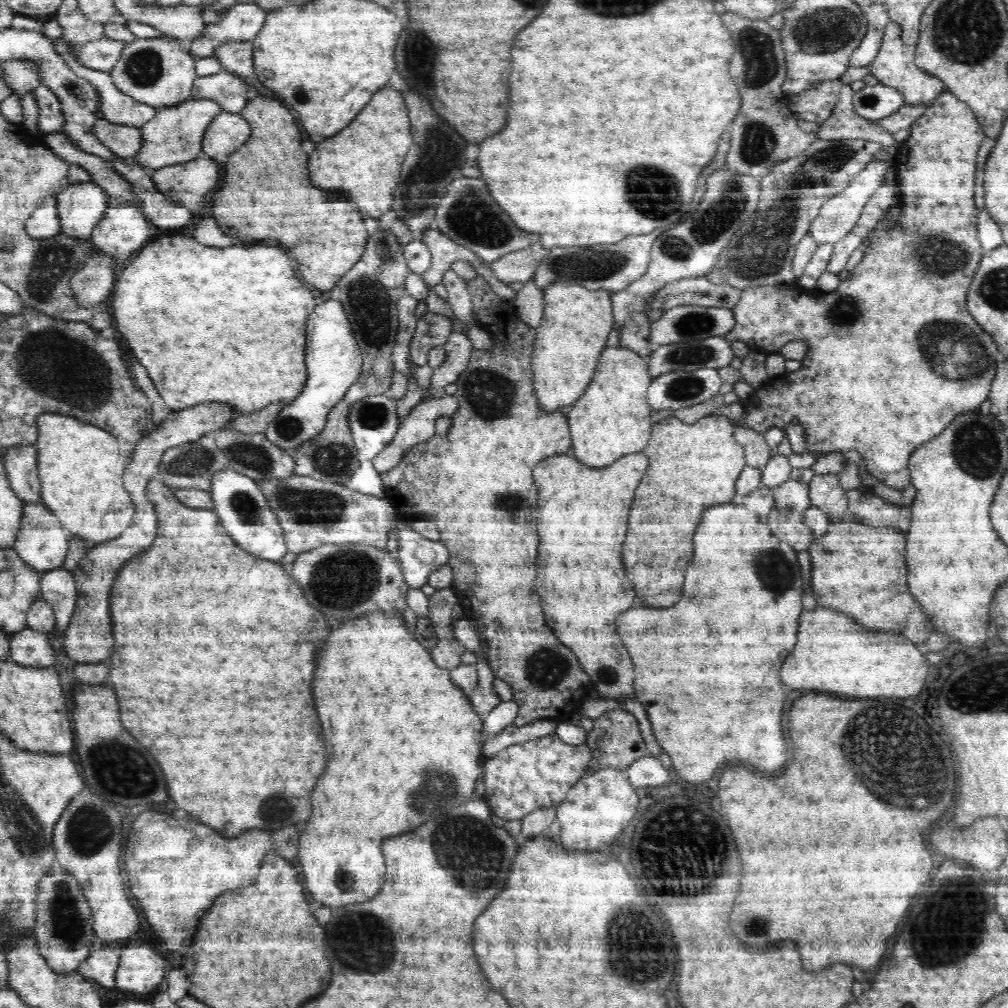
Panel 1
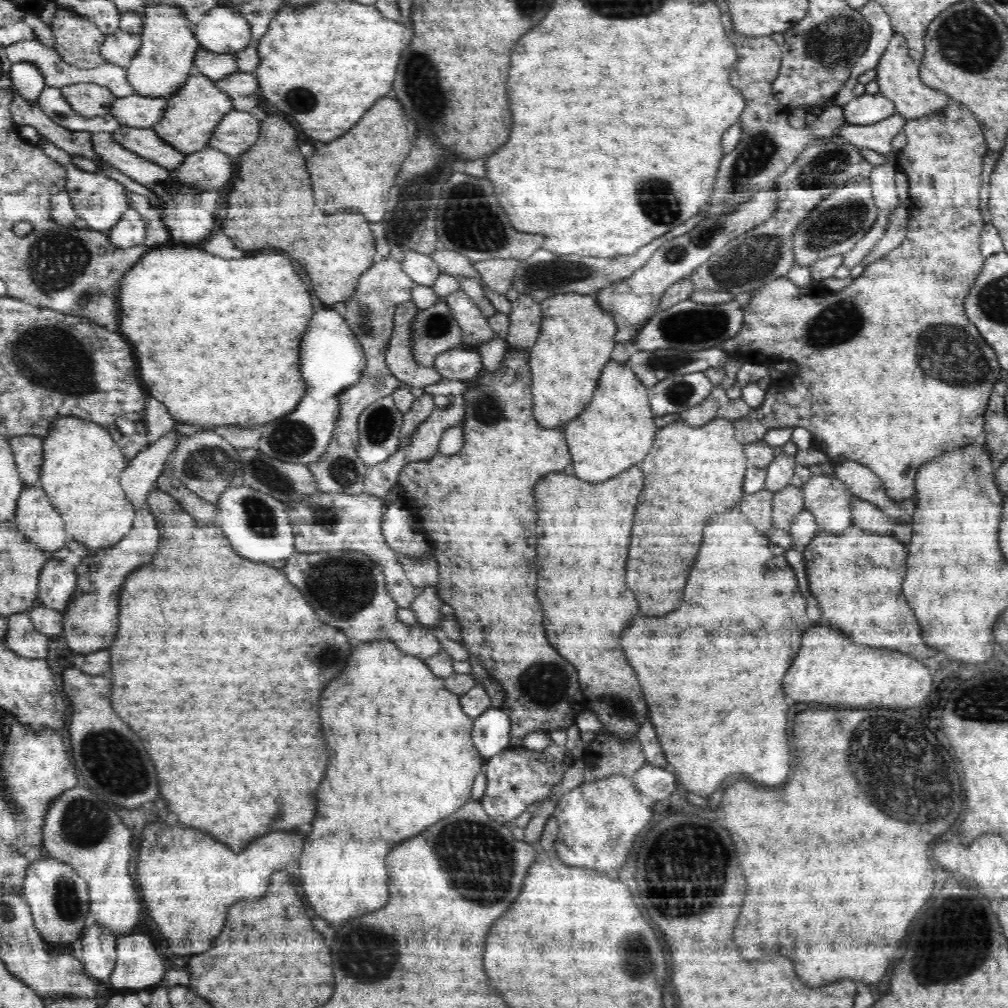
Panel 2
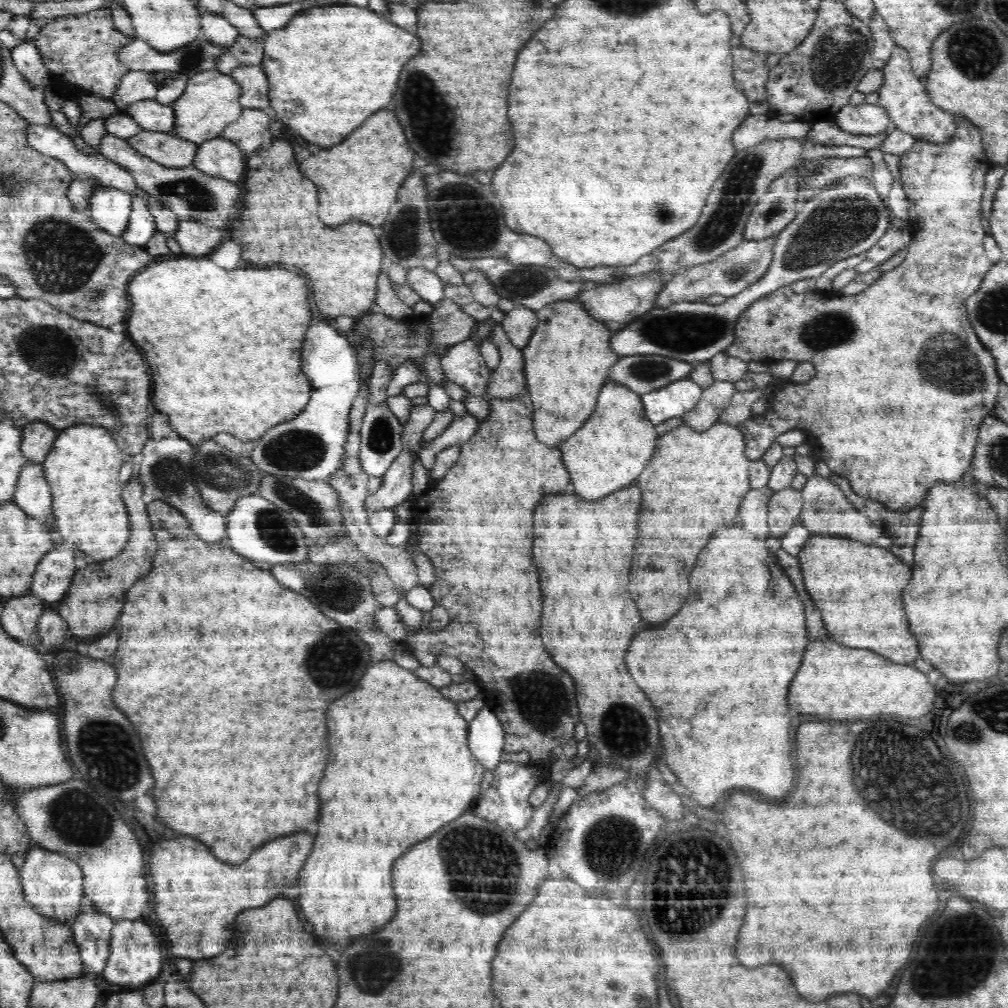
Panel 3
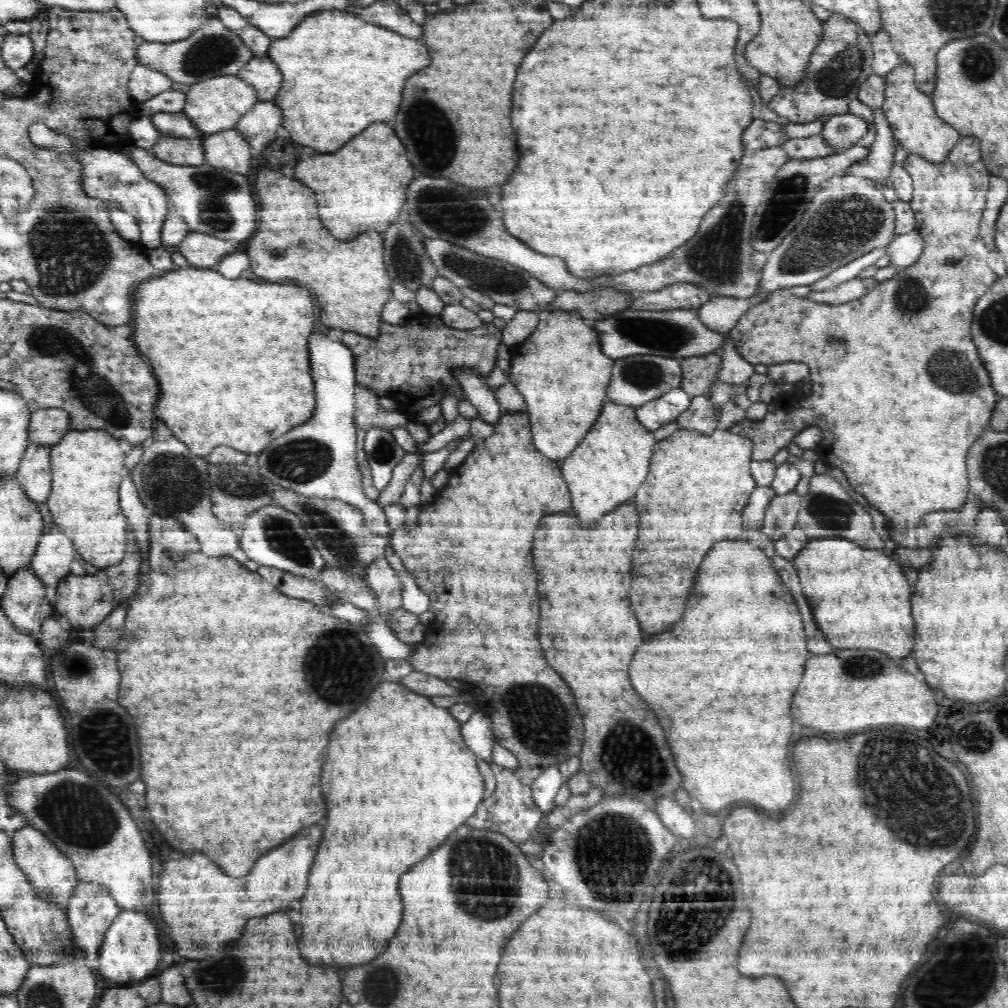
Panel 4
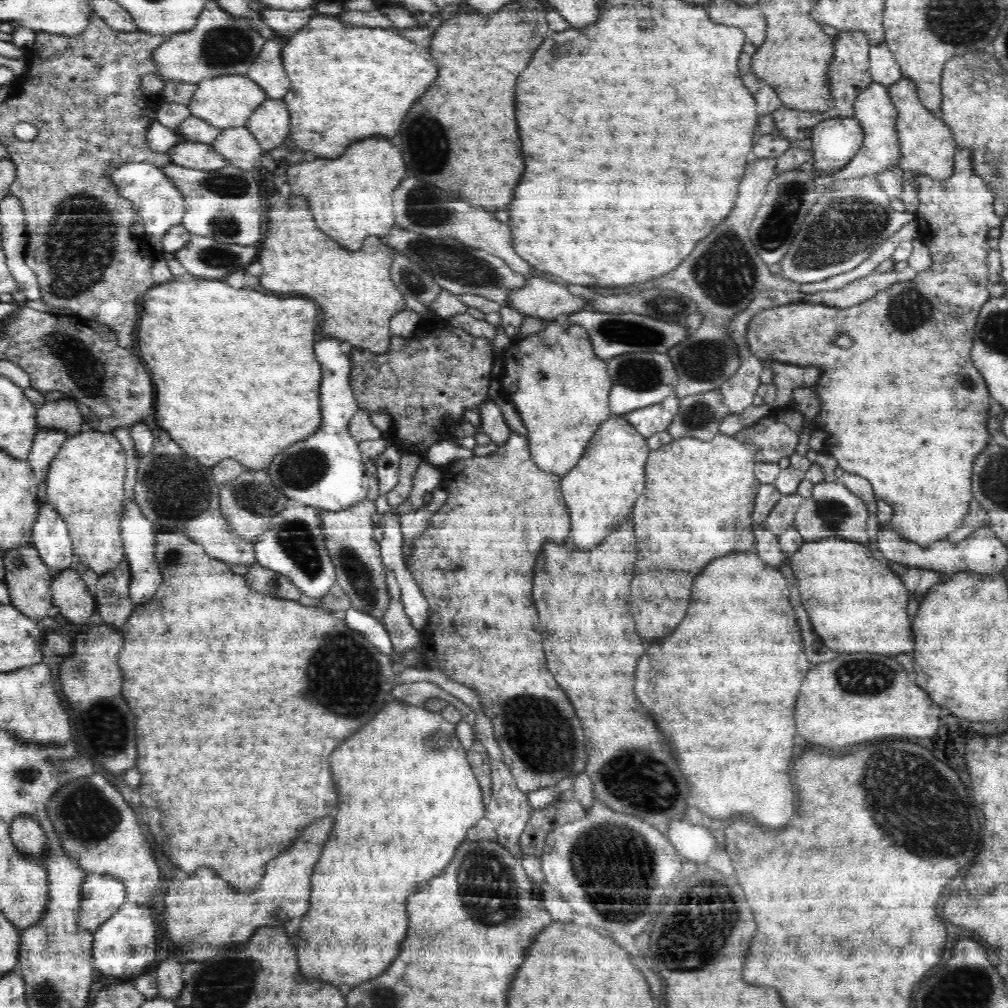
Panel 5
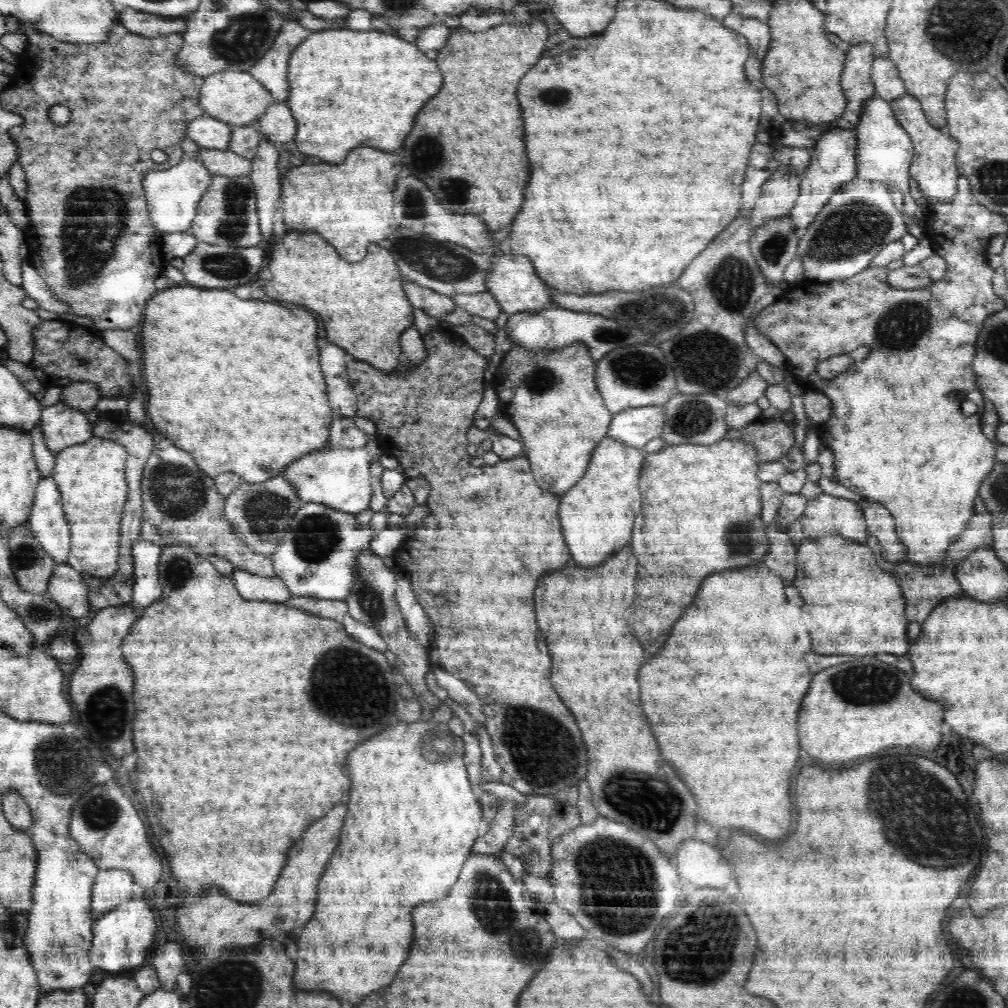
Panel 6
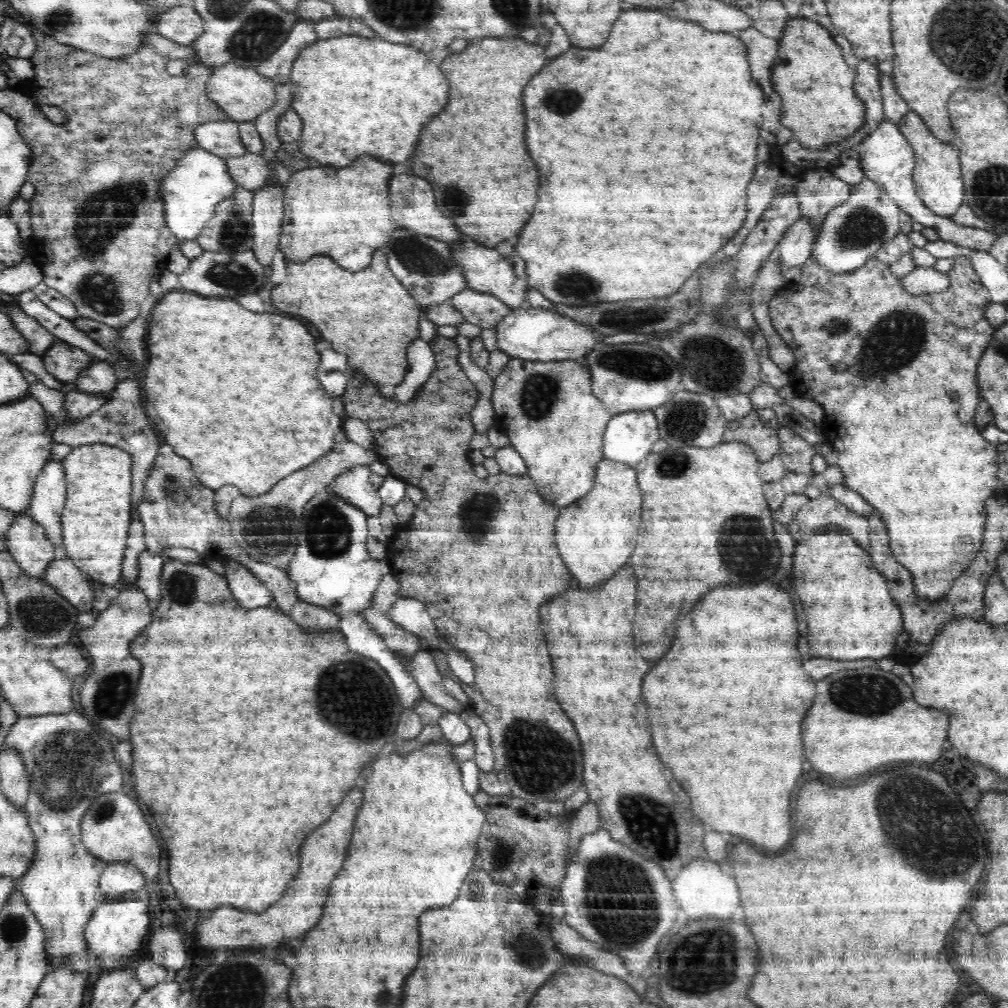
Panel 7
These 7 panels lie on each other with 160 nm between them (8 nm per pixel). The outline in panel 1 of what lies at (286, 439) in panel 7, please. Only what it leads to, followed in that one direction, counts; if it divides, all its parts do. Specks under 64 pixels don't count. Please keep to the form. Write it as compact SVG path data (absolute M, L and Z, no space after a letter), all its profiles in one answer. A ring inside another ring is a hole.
M166 236L166 238L160 238L156 242L150 242L142 247L142 252L138 256L133 256L119 271L117 281L113 290L113 294L110 298L110 309L113 313L114 327L118 326L117 336L124 336L126 338L126 344L128 348L134 352L136 360L148 370L150 378L153 380L154 386L158 389L160 396L164 399L166 406L171 408L173 411L178 411L180 409L190 408L196 406L196 404L204 404L204 402L213 402L213 401L223 401L224 404L231 404L231 407L237 414L250 414L250 412L256 412L274 404L274 402L284 402L288 404L292 402L301 392L301 389L304 388L306 379L307 379L307 363L305 361L304 352L306 352L306 320L310 316L310 312L314 310L314 296L312 292L294 276L294 270L290 266L290 260L288 256L284 254L284 250L280 250L278 246L264 246L264 244L258 244L258 246L230 246L230 248L210 248L210 246L202 246L198 244L194 237L188 238L188 236Z

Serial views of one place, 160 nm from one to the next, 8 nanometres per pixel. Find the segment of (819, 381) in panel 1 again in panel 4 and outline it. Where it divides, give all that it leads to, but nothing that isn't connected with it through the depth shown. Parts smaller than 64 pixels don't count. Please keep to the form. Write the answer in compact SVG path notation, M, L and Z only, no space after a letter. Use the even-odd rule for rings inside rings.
M965 135L942 162L928 161L919 154L912 154L904 163L913 184L910 204L915 214L915 230L924 239L924 250L917 257L916 264L899 270L890 280L878 283L866 296L840 306L795 297L789 288L781 288L771 292L768 300L753 305L744 316L740 316L730 330L730 339L736 345L737 354L753 365L790 361L807 364L812 396L805 396L799 391L795 394L795 400L786 406L790 408L788 412L792 418L778 418L776 422L772 422L772 418L742 419L729 429L752 440L751 457L764 461L771 460L781 448L791 446L796 434L804 428L818 427L822 431L818 447L824 463L844 471L852 489L884 515L892 530L901 533L924 524L923 517L928 512L960 510L970 498L966 456L970 446L989 428L999 397L992 388L985 365L980 364L979 349L976 350L970 336L976 302L998 280L998 275L988 266L990 250L980 234L979 222L986 208L986 192L991 178L983 162L980 138ZM904 318L924 318L920 322L920 334L928 340L928 344L918 354L918 330L912 328L910 340L914 340L914 344L910 342L908 346L902 346L904 350L900 350L900 358L896 362L902 376L896 378L894 372L890 372L892 366L882 374L882 366L888 366L886 360L882 360L882 354L888 354L888 350L882 350L882 344L884 348L892 348L892 344L896 346L896 338L886 338L890 336L886 330L898 330L900 324L908 322Z

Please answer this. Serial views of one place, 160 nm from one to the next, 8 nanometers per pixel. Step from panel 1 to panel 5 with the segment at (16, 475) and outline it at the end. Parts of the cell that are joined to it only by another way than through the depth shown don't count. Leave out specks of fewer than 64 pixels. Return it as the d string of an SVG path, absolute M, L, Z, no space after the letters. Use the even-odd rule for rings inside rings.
M58 399L47 402L37 410L37 428L58 430L67 436L82 431L84 420L81 419L80 409L70 399Z

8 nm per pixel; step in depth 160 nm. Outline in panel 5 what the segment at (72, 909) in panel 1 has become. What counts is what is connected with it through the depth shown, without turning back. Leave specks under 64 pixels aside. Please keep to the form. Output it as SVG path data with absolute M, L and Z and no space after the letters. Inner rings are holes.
M22 816L22 818L10 820L9 825L11 839L16 845L16 850L46 867L50 840L47 840L47 833L40 827L40 823Z

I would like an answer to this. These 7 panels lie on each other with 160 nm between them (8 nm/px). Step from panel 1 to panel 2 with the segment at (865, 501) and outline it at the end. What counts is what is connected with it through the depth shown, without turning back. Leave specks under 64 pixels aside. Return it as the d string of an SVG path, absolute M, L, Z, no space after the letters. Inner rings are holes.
M853 497L852 503L853 524L864 531L872 533L885 533L904 540L904 544L908 544L910 536L912 536L912 528L910 524L894 524L894 520L884 514L877 506Z

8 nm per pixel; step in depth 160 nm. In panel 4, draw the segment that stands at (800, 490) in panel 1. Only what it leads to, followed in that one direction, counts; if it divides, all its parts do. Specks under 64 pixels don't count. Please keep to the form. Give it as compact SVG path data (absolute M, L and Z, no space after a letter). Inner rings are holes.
M796 491L776 495L768 505L761 531L774 540L790 532L797 524L802 497Z

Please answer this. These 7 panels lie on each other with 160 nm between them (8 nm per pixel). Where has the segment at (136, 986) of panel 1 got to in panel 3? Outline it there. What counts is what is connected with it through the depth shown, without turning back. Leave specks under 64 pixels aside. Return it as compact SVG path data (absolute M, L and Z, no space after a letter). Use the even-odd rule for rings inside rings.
M140 920L126 924L124 921L115 922L111 932L111 955L107 966L101 972L102 976L112 984L124 986L140 986L158 978L162 972L162 950L158 938L152 928Z

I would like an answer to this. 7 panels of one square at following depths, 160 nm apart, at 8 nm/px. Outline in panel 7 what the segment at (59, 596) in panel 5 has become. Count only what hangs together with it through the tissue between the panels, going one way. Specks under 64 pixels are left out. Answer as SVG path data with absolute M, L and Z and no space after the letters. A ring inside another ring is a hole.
M68 557L54 559L44 571L42 580L81 613L93 609L92 602L96 597L89 579L72 562L72 559Z

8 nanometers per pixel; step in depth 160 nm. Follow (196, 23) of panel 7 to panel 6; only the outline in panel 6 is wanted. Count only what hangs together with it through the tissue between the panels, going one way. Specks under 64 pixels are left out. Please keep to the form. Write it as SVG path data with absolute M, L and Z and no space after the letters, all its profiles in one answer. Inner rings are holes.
M122 7L117 12L117 20L128 31L145 37L160 37L166 33L179 33L184 36L188 16L169 19L145 14L130 7Z

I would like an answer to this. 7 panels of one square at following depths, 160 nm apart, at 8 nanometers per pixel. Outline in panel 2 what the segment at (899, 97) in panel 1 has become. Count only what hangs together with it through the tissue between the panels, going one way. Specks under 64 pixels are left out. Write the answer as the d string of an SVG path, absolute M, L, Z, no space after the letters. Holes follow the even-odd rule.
M884 95L855 96L843 106L843 115L847 124L876 124L880 120L890 118L895 114L895 106Z

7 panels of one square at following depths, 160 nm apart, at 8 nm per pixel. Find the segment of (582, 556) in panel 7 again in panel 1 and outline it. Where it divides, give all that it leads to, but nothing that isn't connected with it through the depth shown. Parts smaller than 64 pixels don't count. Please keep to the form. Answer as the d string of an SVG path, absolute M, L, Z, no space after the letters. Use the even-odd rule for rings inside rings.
M607 345L590 386L584 390L574 408L565 411L571 434L572 451L586 465L612 464L624 452L640 452L652 434L647 390L653 378L645 357L624 345Z

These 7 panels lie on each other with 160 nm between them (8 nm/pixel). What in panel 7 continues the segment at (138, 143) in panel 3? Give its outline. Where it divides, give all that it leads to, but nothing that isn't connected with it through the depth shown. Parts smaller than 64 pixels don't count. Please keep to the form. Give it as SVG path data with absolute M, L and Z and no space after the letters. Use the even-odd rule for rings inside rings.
M247 153L242 157L223 158L226 164L226 171L238 186L250 189L255 193L261 187L272 182L274 169L262 159L260 153Z

